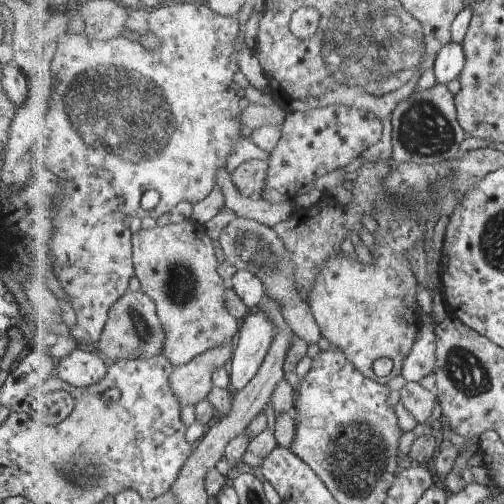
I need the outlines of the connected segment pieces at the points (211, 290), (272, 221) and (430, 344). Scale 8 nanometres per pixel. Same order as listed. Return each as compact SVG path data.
M185 219L178 224L141 229L133 236L135 277L140 282L140 291L155 300L158 316L166 330L164 356L175 367L190 364L201 354L214 350L223 344L236 343L240 335L241 322L228 310L226 291L228 282L218 272L217 254L213 240L207 236L203 224Z
M225 168L217 174L217 185L225 194L227 210L233 210L237 218L255 220L269 228L281 221L289 220L298 210L295 202L269 202L262 197L241 196Z
M422 325L415 338L414 349L403 362L402 374L406 382L423 380L428 374L434 374L438 361L438 336L435 330Z

